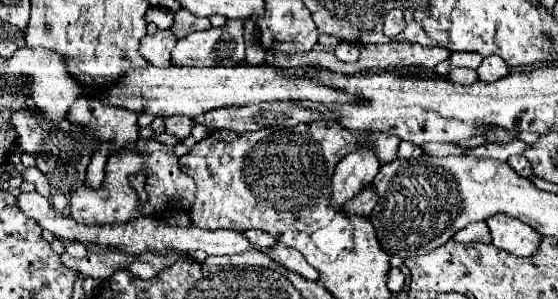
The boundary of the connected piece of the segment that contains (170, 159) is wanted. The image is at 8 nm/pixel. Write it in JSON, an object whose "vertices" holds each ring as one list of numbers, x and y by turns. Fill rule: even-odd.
{"vertices":[[139,139,139,147,135,151,119,151,119,155,111,155,105,165,105,179,99,189,93,189,89,183,75,189,69,195,71,217,77,223,101,225,101,223,129,223,129,219,139,219,139,215,153,215,157,207,173,207,177,211,189,211,195,201,195,183,179,169,177,155,173,147],[143,171,147,175,147,203,139,203,137,191,127,183,131,175,139,175]]}

